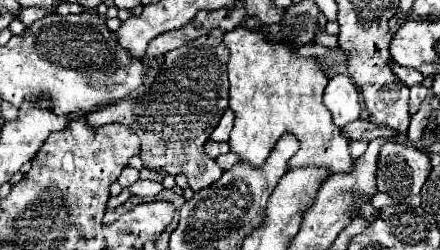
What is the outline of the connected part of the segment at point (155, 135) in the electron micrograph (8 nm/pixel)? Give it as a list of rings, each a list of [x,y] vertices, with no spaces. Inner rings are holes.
[[[210,29],[206,35],[172,49],[164,55],[160,75],[154,79],[146,95],[134,101],[118,101],[110,107],[102,107],[94,113],[86,113],[84,119],[92,127],[120,123],[140,133],[140,159],[146,169],[168,173],[172,177],[186,175],[192,191],[200,191],[224,173],[214,159],[208,159],[202,151],[212,129],[218,125],[228,105],[228,77],[226,65],[230,53],[224,45],[224,33]]]

